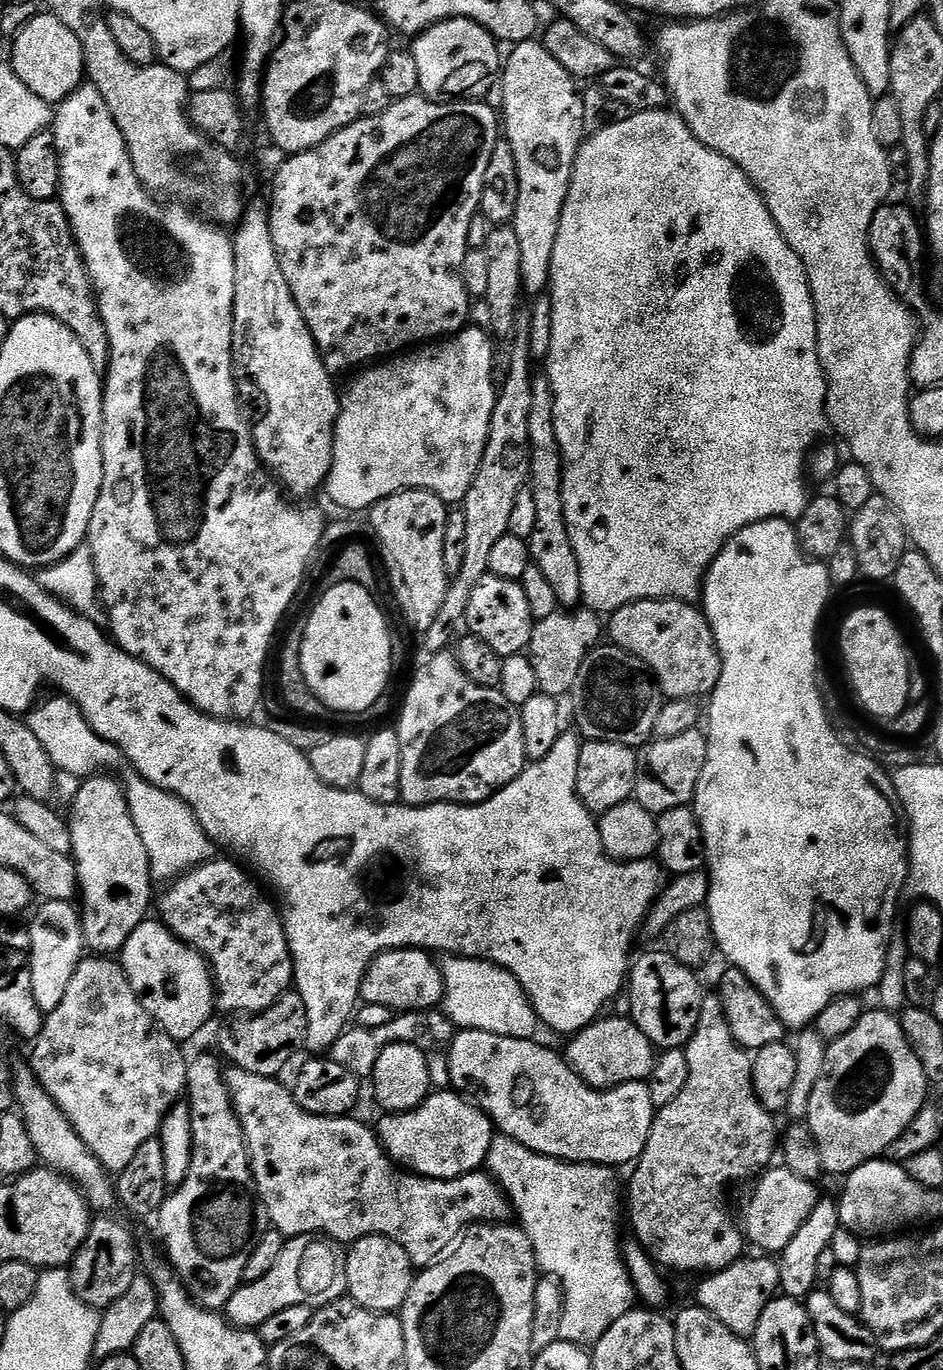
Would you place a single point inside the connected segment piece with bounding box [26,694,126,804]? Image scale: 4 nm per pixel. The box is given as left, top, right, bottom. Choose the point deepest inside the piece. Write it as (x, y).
(76, 749)

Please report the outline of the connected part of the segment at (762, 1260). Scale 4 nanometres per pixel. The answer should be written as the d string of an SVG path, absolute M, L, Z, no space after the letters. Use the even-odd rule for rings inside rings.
M764 1254L745 1255L726 1266L721 1272L714 1272L703 1277L704 1280L696 1288L695 1303L706 1310L726 1330L743 1340L751 1341L758 1330L758 1322L762 1322L762 1310L771 1300L775 1300L780 1292L780 1266L775 1259Z

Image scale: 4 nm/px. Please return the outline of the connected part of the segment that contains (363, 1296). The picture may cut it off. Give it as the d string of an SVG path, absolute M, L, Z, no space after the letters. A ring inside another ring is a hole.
M364 1236L360 1240L351 1241L346 1252L347 1295L360 1308L371 1312L399 1313L406 1302L406 1294L410 1294L410 1286L414 1279L414 1269L406 1250L385 1236Z

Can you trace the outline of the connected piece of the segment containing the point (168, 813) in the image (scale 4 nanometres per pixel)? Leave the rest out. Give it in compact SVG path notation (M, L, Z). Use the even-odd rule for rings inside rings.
M136 778L133 781L126 788L128 805L134 818L134 826L138 826L138 834L142 834L142 846L146 846L148 851L153 881L171 882L213 859L212 839L202 830L196 815L180 799L142 779Z

